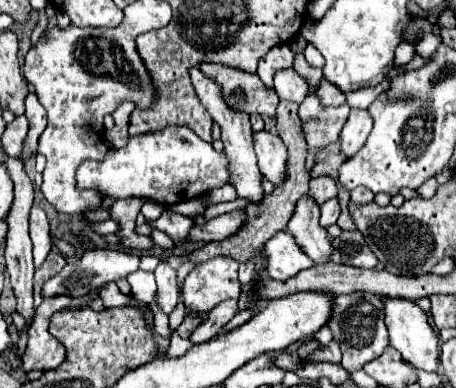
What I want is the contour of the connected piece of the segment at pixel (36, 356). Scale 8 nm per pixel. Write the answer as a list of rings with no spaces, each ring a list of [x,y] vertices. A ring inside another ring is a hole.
[[[55,297],[55,299],[43,301],[37,307],[35,319],[29,327],[27,349],[21,357],[25,371],[55,369],[65,361],[65,347],[47,331],[47,327],[49,327],[49,319],[55,311],[61,311],[67,307],[73,309],[77,305],[79,305],[77,301],[67,301],[67,297]]]

